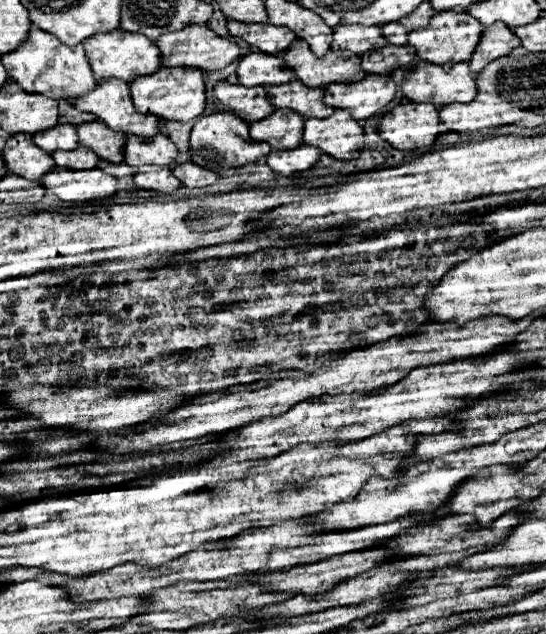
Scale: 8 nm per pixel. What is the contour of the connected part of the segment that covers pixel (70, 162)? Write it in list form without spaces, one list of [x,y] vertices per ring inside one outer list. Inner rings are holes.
[[[76,147],[74,151],[54,151],[52,157],[58,167],[66,169],[92,169],[98,165],[98,155],[88,147]]]

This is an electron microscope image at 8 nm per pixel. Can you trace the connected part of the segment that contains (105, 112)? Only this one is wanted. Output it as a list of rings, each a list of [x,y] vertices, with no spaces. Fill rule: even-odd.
[[[120,79],[100,81],[98,87],[72,101],[80,111],[94,113],[110,129],[134,133],[138,137],[154,137],[160,133],[156,115],[142,115],[130,103],[130,89]]]

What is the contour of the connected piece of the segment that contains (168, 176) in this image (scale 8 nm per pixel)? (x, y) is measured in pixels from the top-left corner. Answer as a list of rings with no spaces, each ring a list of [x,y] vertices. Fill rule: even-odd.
[[[142,167],[134,169],[134,185],[138,189],[152,189],[160,193],[174,193],[182,183],[172,175],[170,167]]]

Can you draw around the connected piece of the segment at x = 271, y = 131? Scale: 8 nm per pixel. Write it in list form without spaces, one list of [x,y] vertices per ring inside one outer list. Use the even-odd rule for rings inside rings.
[[[276,109],[266,119],[250,125],[250,139],[266,141],[272,149],[294,149],[302,143],[304,117],[294,111]]]

